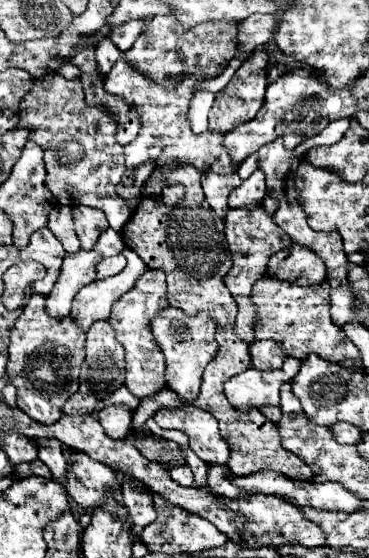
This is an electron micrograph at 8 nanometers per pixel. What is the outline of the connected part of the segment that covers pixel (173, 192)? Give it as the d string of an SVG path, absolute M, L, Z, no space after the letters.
M169 185L169 187L163 187L163 203L165 205L175 205L177 201L181 201L185 193L185 187L183 185Z

